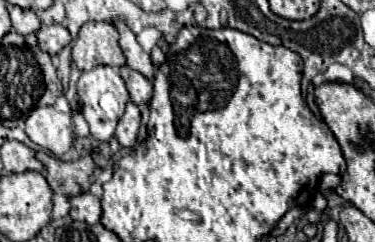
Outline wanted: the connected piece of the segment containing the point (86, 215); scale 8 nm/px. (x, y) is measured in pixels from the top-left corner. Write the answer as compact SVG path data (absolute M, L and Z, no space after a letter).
M79 194L75 198L69 200L71 202L71 210L69 216L73 220L79 222L87 222L87 224L97 224L101 218L101 210L99 210L99 198L93 194Z

